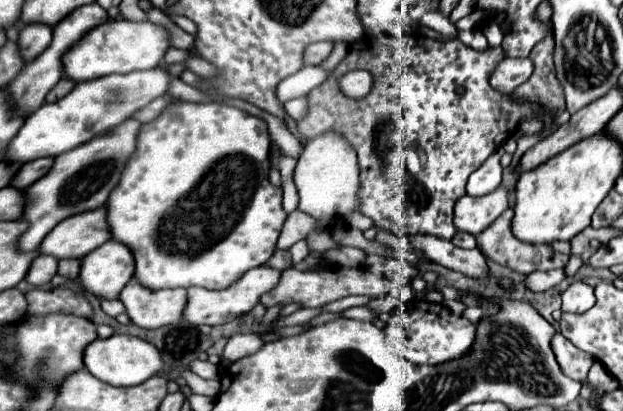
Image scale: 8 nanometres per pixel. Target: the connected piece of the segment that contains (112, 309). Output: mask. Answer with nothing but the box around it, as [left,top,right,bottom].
[101,299,125,317]

